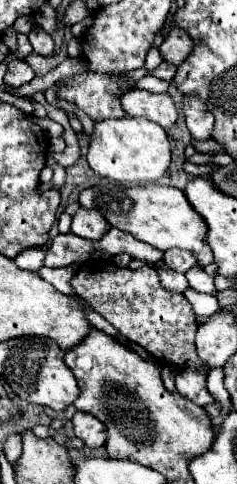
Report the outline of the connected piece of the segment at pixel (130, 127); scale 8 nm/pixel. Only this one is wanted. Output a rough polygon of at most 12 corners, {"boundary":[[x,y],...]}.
{"boundary":[[144,117],[94,125],[88,165],[120,183],[156,183],[166,131]]}

